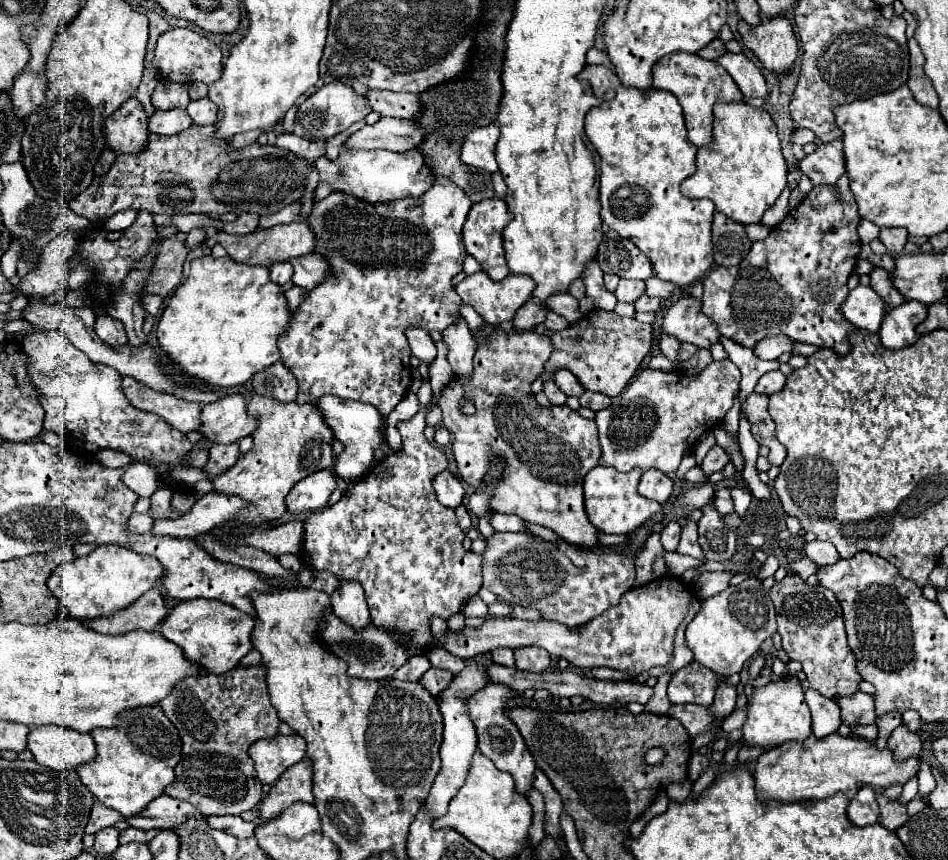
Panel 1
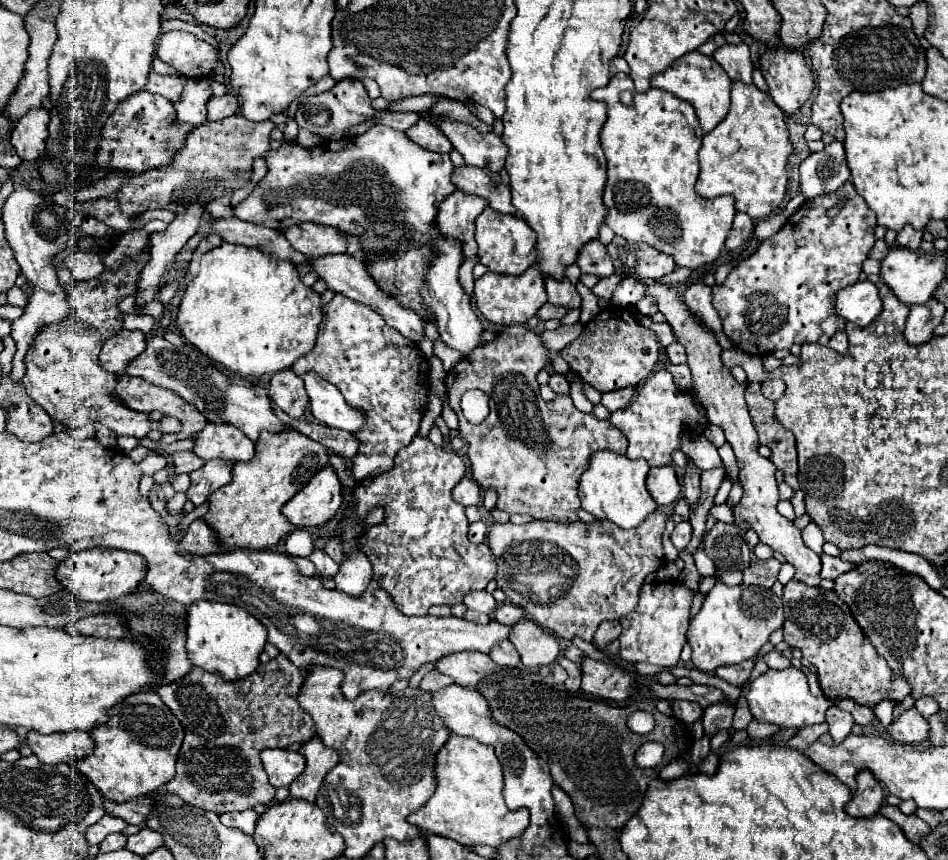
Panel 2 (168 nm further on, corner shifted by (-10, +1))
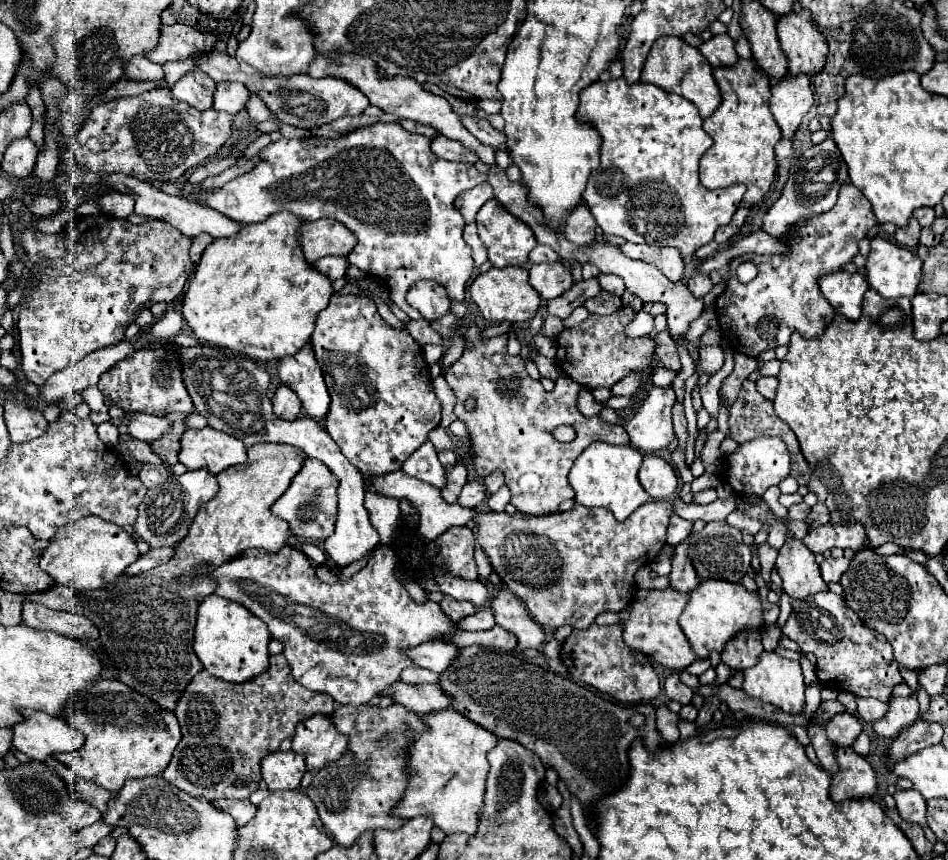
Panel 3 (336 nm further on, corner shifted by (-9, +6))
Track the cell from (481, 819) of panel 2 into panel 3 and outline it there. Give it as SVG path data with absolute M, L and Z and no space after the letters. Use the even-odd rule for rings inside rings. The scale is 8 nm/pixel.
M455 709L429 713L423 717L423 721L429 725L429 731L421 733L421 737L417 737L417 741L409 747L411 787L397 805L395 813L401 819L425 815L447 835L475 835L481 823L481 809L485 805L485 779L489 773L489 763L485 755L499 743L499 737L485 731L481 725L465 719Z

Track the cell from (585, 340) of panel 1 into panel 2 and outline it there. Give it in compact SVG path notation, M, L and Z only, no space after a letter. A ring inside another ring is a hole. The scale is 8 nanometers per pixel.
M608 306L594 320L584 326L580 342L568 344L560 354L584 382L594 386L598 392L610 392L626 386L642 384L658 362L660 342L654 332L638 324L630 310L620 306Z

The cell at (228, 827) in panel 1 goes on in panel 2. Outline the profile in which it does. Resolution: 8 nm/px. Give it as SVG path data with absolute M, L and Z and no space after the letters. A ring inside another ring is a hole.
M242 810L242 812L226 812L220 816L220 820L226 826L234 826L244 830L246 834L254 834L254 826L258 820L258 814L254 810Z

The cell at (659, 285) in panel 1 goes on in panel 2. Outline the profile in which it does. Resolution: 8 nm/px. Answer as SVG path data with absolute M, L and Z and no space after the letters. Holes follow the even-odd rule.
M676 268L672 274L668 274L666 278L662 278L660 282L670 284L670 286L676 286L676 284L680 284L682 280L686 280L688 276L690 276L690 270L688 270L688 268Z

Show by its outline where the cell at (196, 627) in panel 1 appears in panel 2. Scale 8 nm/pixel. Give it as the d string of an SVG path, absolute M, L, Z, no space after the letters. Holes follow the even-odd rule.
M198 600L188 606L188 658L222 680L234 682L252 674L260 664L260 654L266 646L266 628L246 610L234 604Z

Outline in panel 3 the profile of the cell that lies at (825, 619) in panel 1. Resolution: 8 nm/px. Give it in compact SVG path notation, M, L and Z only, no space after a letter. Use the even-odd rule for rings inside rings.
M821 591L807 595L805 599L793 599L791 605L791 615L781 631L793 639L803 653L813 653L817 657L815 673L823 687L847 691L857 697L873 697L885 703L891 699L893 687L903 681L893 649L877 631L863 625L857 613L845 605L841 595Z

